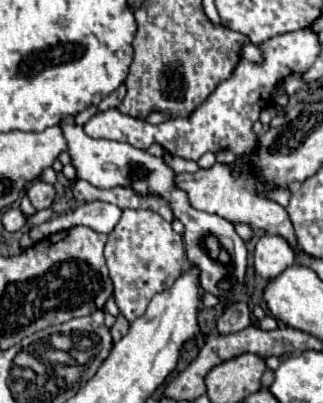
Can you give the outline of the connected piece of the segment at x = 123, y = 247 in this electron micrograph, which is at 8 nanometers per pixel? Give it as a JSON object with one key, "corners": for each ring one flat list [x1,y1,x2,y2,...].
{"corners":[[123,210,119,224,109,234,105,244,105,260,109,276,113,280,113,298,119,306,119,312,133,322,145,314,149,300,169,290,183,272,185,246,183,238,165,222,159,214,151,210]]}

